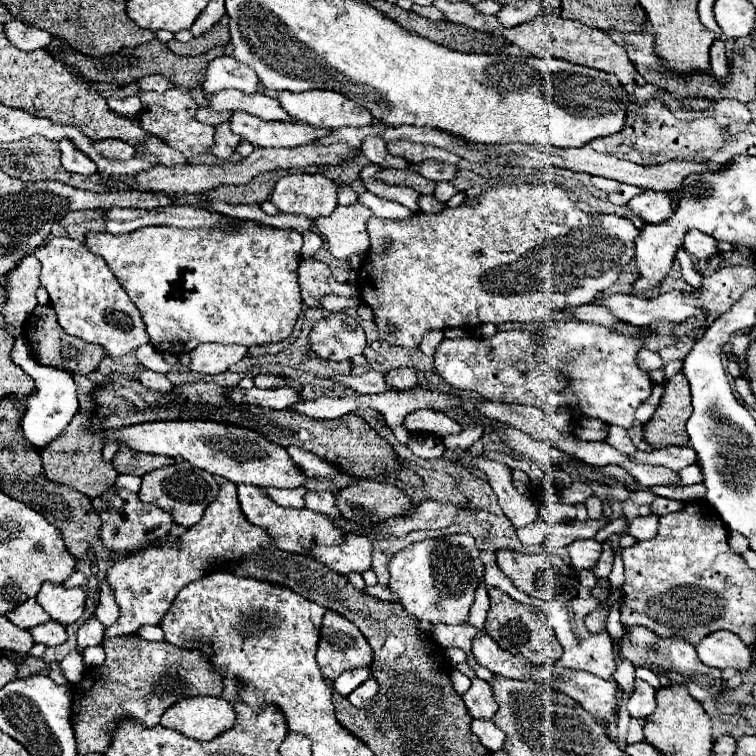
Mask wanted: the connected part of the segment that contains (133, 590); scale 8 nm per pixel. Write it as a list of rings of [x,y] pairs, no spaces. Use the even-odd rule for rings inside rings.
[[[226,482],[220,486],[220,494],[212,504],[208,504],[202,520],[188,528],[174,542],[146,546],[136,554],[116,560],[116,564],[106,572],[106,580],[114,592],[116,604],[120,606],[118,620],[106,630],[108,636],[132,634],[144,624],[158,624],[160,618],[168,612],[176,594],[194,580],[206,576],[206,572],[226,568],[228,564],[242,562],[252,554],[258,554],[264,548],[270,548],[274,542],[262,526],[248,522],[240,510],[236,496],[236,484]]]

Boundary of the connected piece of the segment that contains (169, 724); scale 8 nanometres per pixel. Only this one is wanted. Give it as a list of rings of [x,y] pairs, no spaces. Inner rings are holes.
[[[222,696],[184,698],[170,706],[160,720],[164,728],[178,730],[184,736],[196,740],[212,740],[222,732],[230,730],[234,722],[236,722],[234,706]]]

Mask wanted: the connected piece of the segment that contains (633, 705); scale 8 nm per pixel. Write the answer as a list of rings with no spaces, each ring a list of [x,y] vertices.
[[[636,678],[634,682],[634,692],[628,698],[628,712],[632,718],[648,718],[656,710],[656,700],[654,700],[654,688]]]

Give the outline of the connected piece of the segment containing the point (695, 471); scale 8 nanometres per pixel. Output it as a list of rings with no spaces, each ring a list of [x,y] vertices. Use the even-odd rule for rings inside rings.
[[[694,464],[694,466],[688,466],[688,468],[684,468],[684,470],[680,470],[678,474],[680,474],[680,482],[678,482],[678,484],[682,484],[682,486],[702,482],[702,470],[700,470],[696,464]]]

